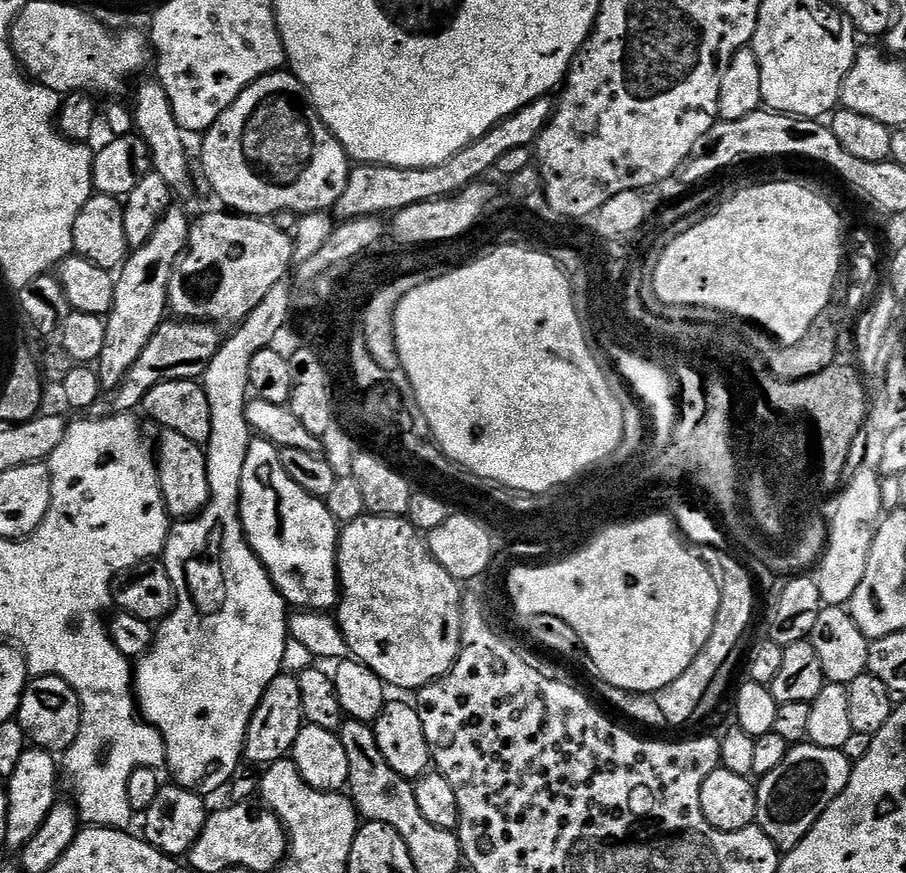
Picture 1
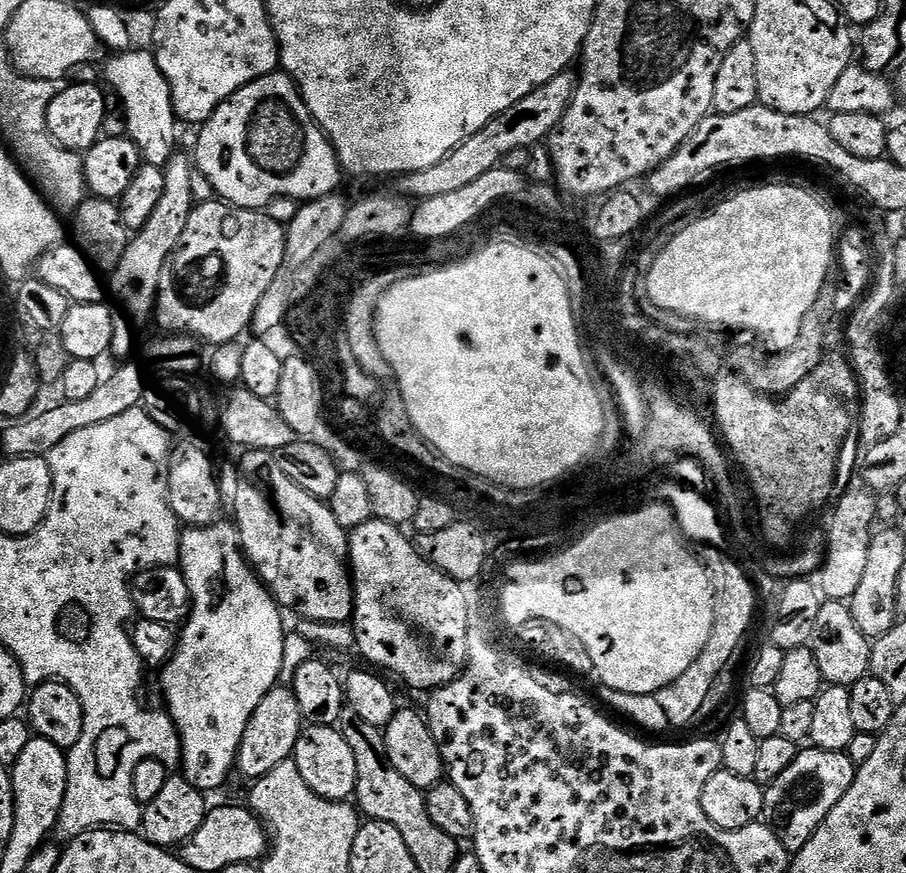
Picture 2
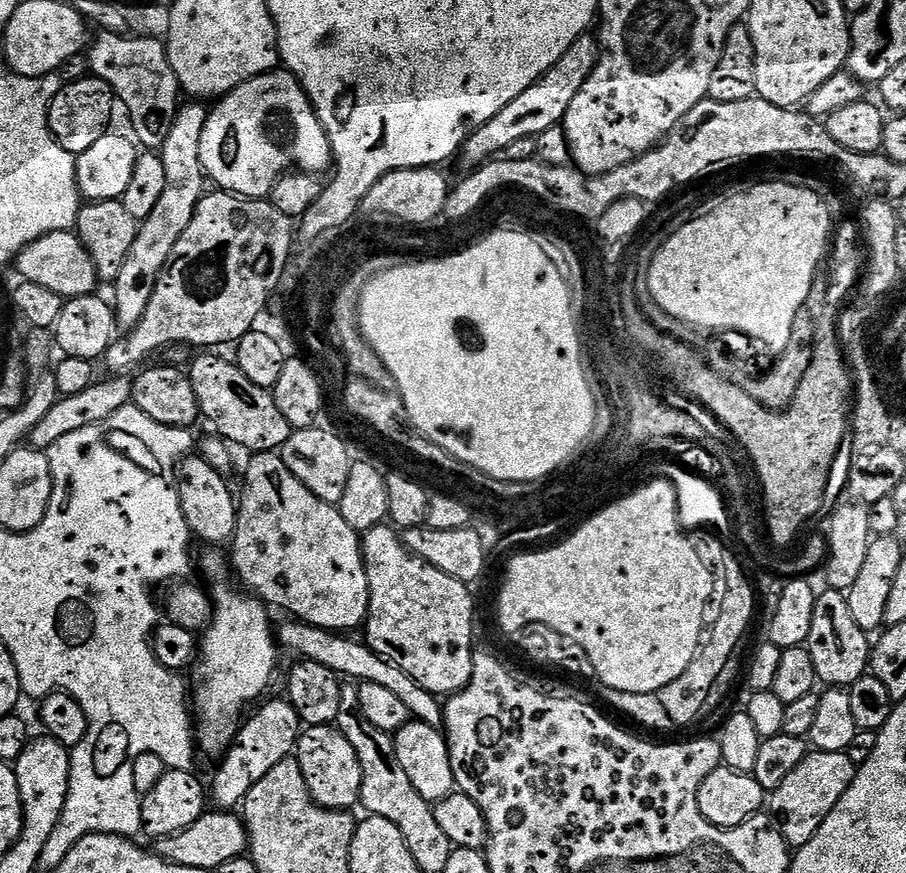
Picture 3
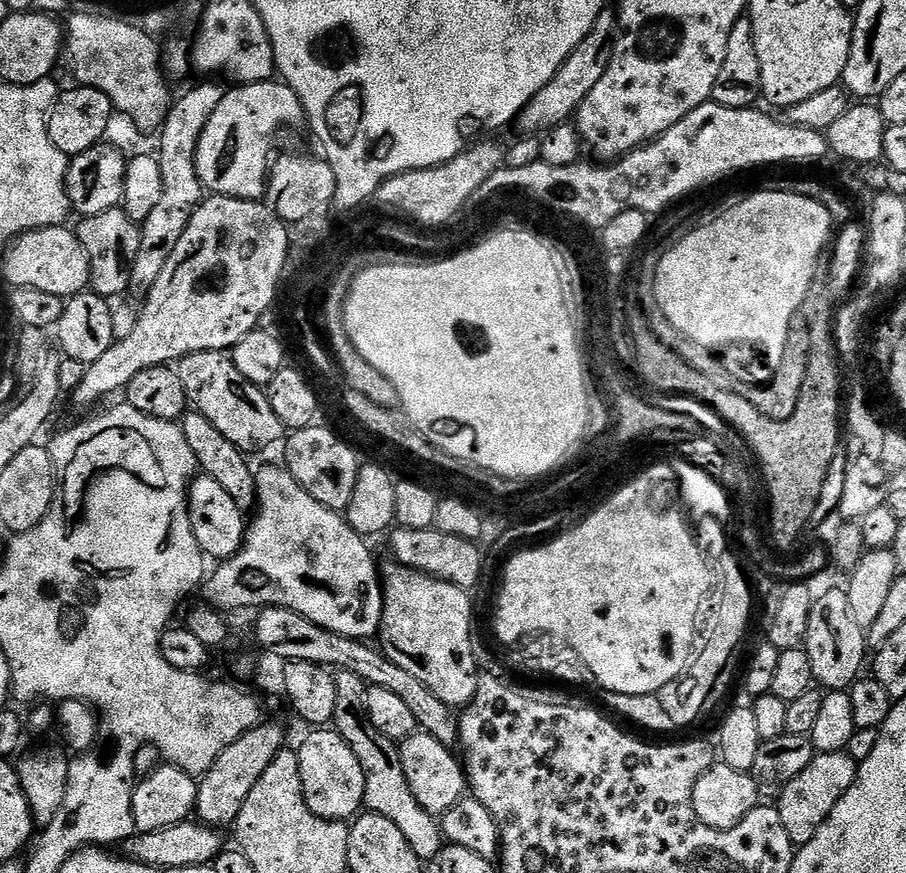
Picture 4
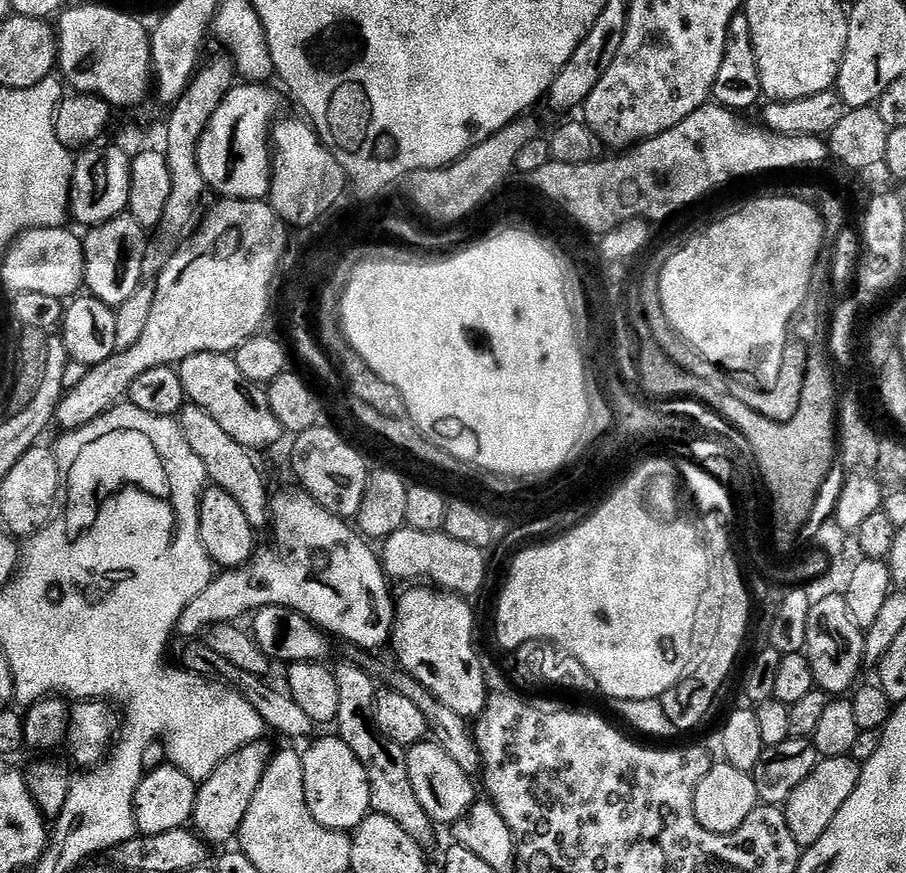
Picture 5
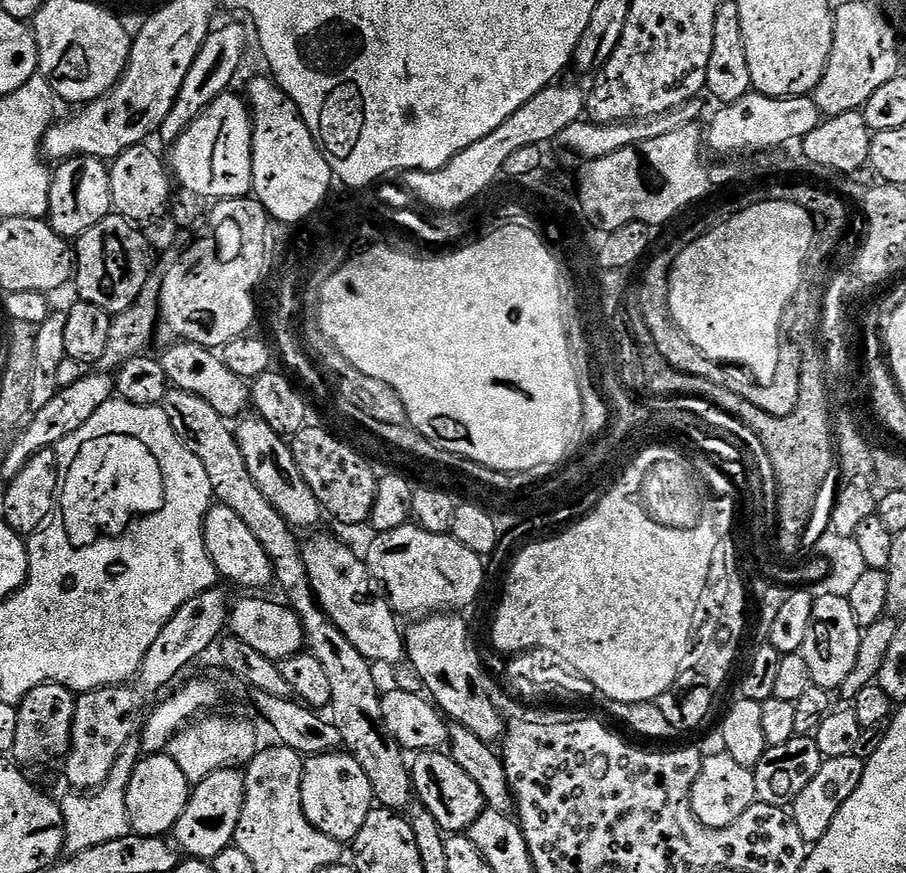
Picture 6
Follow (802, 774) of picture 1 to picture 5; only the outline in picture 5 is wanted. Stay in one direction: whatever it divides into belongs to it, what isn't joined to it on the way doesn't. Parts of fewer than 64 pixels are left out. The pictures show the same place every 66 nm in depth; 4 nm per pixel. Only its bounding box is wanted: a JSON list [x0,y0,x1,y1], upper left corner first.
[783,755,861,850]

